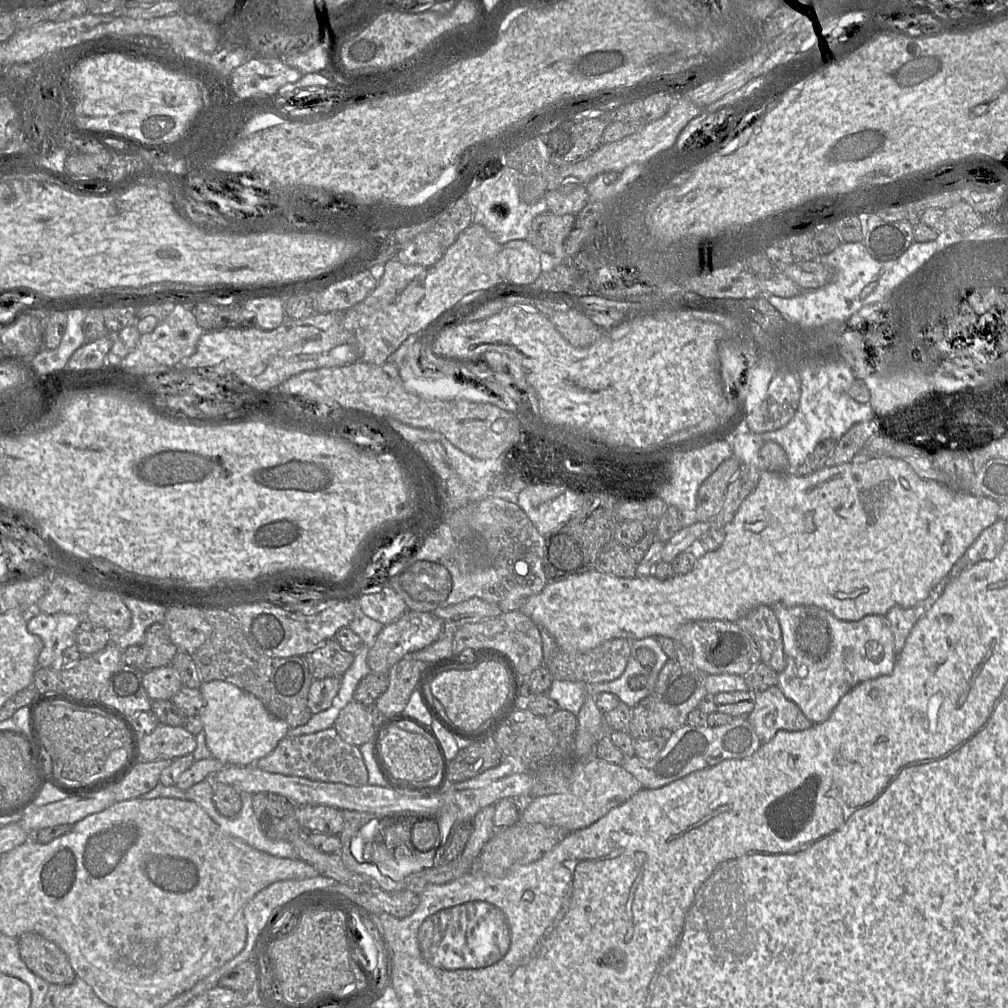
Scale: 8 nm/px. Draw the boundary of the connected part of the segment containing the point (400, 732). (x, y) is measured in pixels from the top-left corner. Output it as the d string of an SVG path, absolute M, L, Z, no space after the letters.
M394 725L390 727L380 738L380 754L389 772L396 779L404 779L420 784L435 784L443 772L443 759L439 749L421 734L412 733Z

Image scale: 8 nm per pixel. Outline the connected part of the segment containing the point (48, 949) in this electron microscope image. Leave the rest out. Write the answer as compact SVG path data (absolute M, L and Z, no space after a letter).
M26 933L17 941L23 962L48 984L67 985L76 979L67 955L51 940L38 933Z

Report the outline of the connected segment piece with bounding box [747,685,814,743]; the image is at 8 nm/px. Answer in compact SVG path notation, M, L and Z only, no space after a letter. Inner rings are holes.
M778 685L755 692L753 710L747 716L761 743L771 740L778 731L801 731L814 725L801 711L799 706L788 699Z

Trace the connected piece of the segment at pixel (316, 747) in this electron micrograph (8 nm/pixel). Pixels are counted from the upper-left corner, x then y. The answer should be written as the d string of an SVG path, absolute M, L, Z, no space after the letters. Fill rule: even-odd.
M334 727L313 734L285 737L269 755L254 765L269 773L314 781L342 783L349 786L368 784L368 770L359 747L346 743Z

